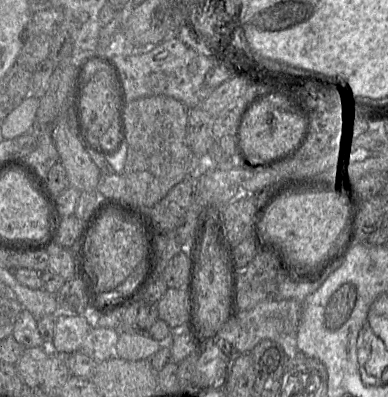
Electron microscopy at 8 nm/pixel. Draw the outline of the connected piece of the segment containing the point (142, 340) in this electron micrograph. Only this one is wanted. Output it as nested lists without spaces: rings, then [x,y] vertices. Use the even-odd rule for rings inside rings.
[[[119,332],[115,356],[130,361],[148,360],[161,348],[162,343],[168,342],[157,342],[148,335]]]

